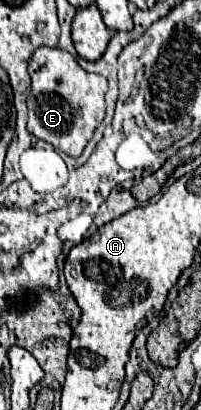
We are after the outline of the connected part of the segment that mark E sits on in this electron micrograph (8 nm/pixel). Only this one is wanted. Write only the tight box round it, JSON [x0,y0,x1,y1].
[27,47,107,157]

